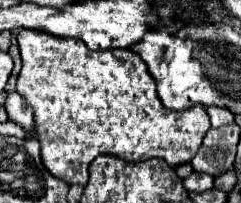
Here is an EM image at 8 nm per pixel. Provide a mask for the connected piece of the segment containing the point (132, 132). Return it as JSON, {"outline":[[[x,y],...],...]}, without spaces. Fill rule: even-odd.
{"outline":[[[21,29],[17,41],[23,59],[23,67],[17,79],[17,93],[35,111],[35,121],[41,129],[37,135],[41,141],[41,157],[49,173],[57,179],[63,179],[69,185],[85,185],[89,163],[103,153],[117,155],[125,161],[161,157],[171,167],[189,163],[195,157],[205,133],[211,127],[207,111],[201,109],[201,105],[185,111],[169,111],[157,95],[157,85],[149,75],[145,61],[131,49],[91,51],[87,45],[83,45],[83,41],[63,39],[35,29]]]}

